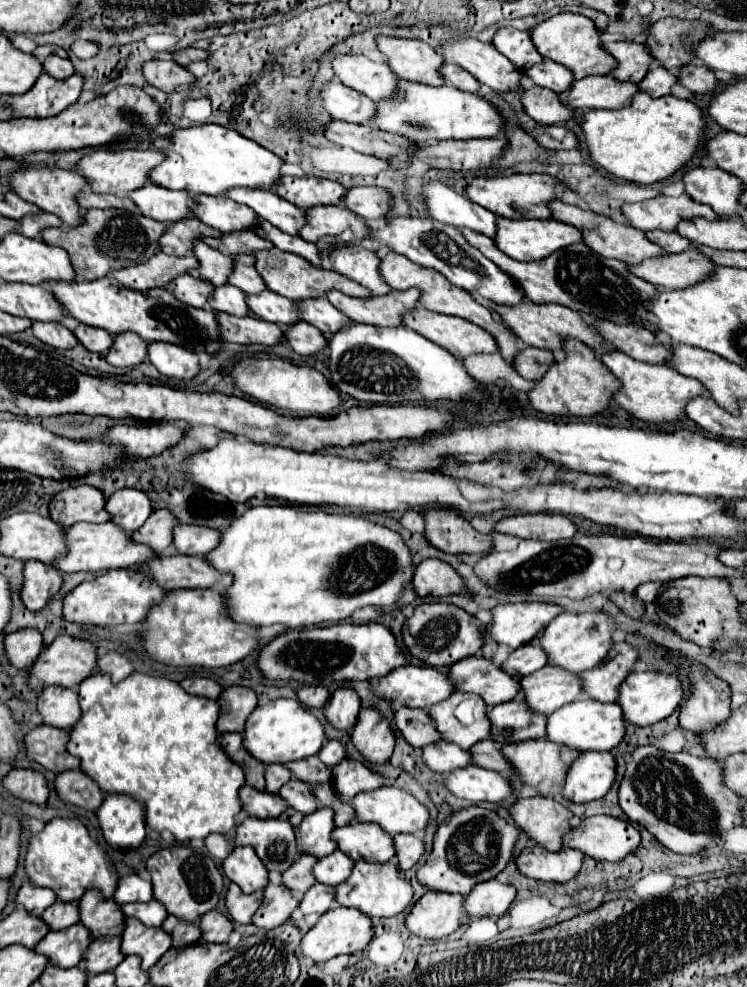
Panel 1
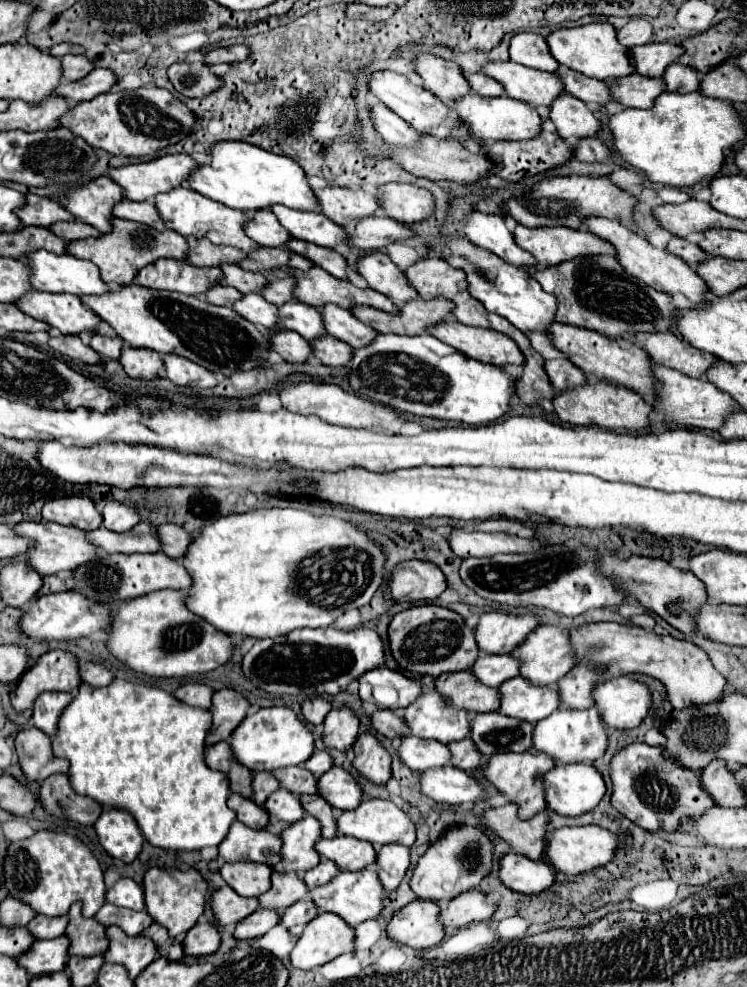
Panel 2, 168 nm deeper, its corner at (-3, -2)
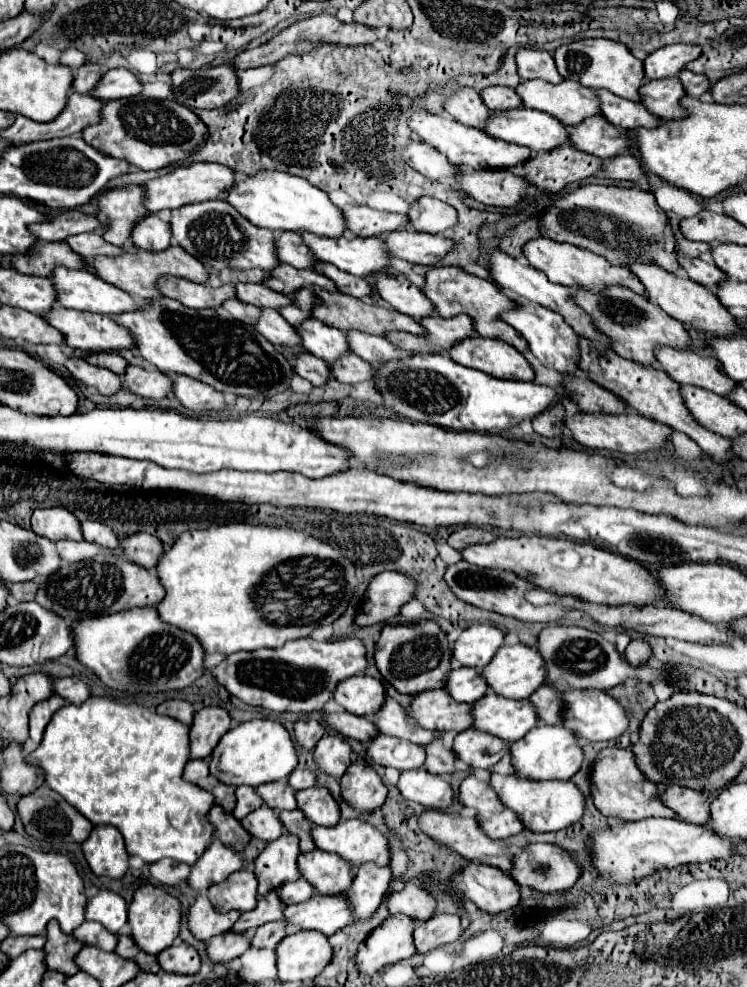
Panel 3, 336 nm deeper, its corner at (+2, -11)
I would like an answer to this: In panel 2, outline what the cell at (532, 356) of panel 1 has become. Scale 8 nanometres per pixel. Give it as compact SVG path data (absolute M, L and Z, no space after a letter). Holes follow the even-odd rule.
M558 358L558 360L546 360L544 370L552 382L552 388L556 392L566 390L566 388L574 388L574 386L582 386L588 378L586 374L574 366L568 358Z

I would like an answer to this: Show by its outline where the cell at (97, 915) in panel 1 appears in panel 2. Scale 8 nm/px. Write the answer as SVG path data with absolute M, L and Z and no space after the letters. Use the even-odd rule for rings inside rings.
M76 902L68 910L70 924L66 928L66 936L70 938L70 954L80 956L94 956L106 952L108 936L106 926L102 926L94 918L82 916L82 902Z

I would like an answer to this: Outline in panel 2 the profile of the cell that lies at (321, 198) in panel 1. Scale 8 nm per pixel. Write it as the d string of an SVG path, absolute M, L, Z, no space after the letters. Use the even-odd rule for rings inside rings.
M320 188L314 190L320 212L332 222L350 228L360 218L372 216L380 206L372 194L352 188Z

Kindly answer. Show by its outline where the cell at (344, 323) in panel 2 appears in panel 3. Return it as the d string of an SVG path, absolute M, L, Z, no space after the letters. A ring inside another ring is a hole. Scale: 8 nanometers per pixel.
M349 331L347 341L349 341L349 349L367 363L371 363L373 367L377 367L379 363L387 363L389 359L407 359L411 355L407 351L393 347L385 337L367 335L361 331Z

